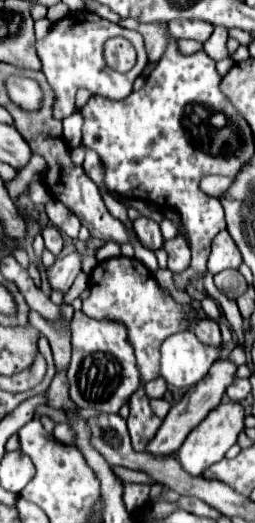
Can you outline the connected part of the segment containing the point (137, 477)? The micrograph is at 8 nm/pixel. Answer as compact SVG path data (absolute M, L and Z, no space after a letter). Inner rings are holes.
M114 467L114 471L122 477L124 483L128 483L128 481L140 481L140 483L148 483L148 485L154 485L154 483L156 483L156 481L150 479L148 475L136 473L136 471L128 471L128 469L124 469L124 467Z

